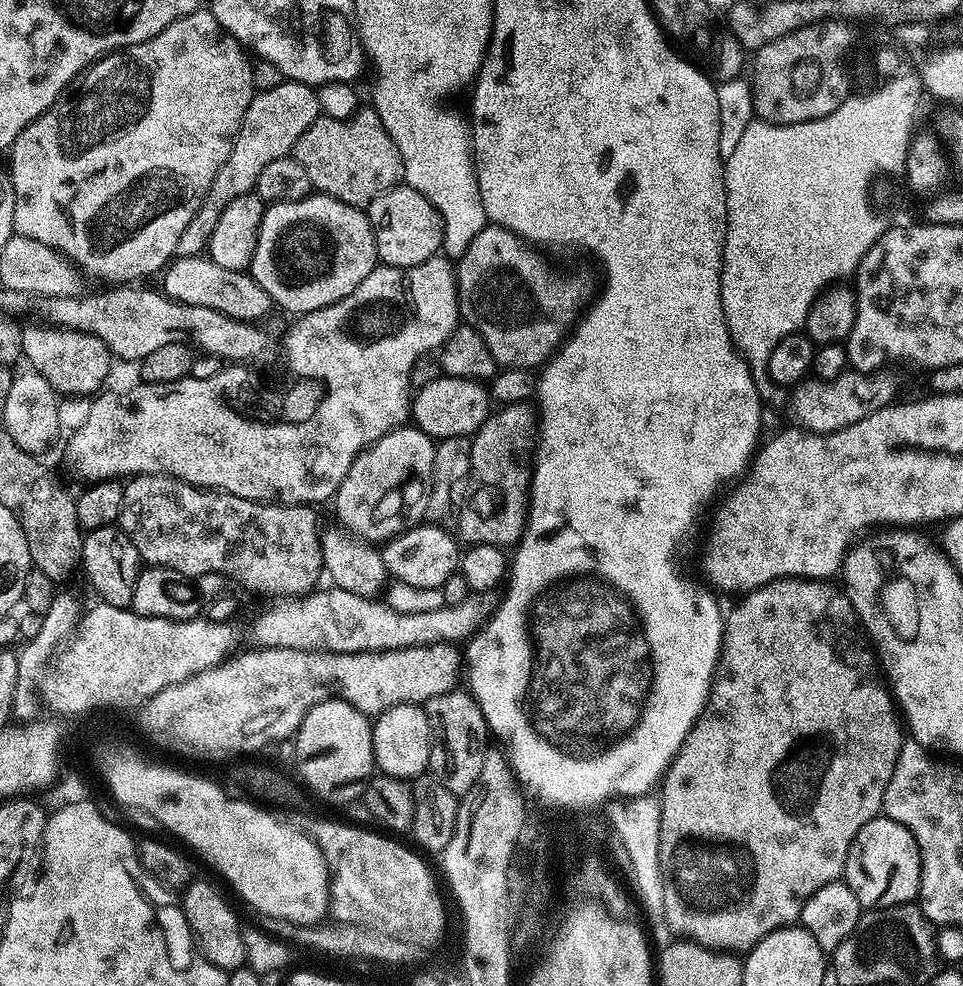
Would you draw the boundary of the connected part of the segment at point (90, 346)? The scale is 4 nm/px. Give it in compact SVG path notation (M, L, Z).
M28 326L22 334L22 356L32 363L29 364L31 371L42 374L42 378L46 378L46 382L50 382L52 389L61 397L91 397L99 393L105 387L104 379L114 363L112 351L98 337L91 336L88 332L75 332L69 328L55 326L43 327Z

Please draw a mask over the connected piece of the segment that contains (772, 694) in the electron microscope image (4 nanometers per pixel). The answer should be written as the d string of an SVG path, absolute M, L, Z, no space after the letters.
M793 576L791 578L785 578L782 580L772 580L769 584L764 584L761 588L756 588L752 592L747 593L743 597L744 600L736 609L731 613L727 613L724 622L724 637L720 643L720 663L716 666L715 679L712 682L712 690L708 694L708 701L704 703L704 711L700 713L700 717L694 722L694 726L686 734L686 738L682 742L682 746L678 750L678 754L668 765L667 772L662 777L662 787L658 792L658 799L660 802L660 808L664 811L664 824L663 824L663 854L664 854L664 867L663 874L668 876L668 893L664 895L664 923L667 931L670 933L677 932L677 937L683 938L685 941L701 944L703 948L715 948L717 950L723 950L725 952L732 953L732 874L736 874L736 864L732 860L746 860L746 862L740 862L738 866L738 876L746 876L750 874L752 870L756 872L754 876L758 878L758 882L766 884L768 886L768 892L766 892L766 902L768 902L768 916L766 916L766 924L774 926L774 932L777 932L779 928L786 928L795 925L800 918L800 911L803 910L805 902L817 892L822 890L822 886L827 884L835 884L843 877L844 867L846 866L846 858L848 857L848 851L850 846L854 842L854 838L858 834L858 830L862 830L862 826L866 826L868 820L873 820L875 816L881 815L884 806L884 791L886 786L890 782L890 774L894 774L894 766L896 765L896 759L900 753L900 745L904 743L906 736L902 731L902 720L898 715L898 705L890 691L889 685L886 683L885 677L882 675L881 665L878 663L877 653L874 651L873 645L870 643L862 625L860 619L856 617L856 611L854 606L850 602L847 592L843 587L837 586L836 588L827 579L813 579L805 578L802 576Z

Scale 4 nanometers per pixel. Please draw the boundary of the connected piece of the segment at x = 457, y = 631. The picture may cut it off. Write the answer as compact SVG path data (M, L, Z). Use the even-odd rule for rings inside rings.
M335 586L327 587L313 590L306 596L273 599L265 612L253 618L251 643L257 648L354 654L464 642L484 627L501 599L495 591L469 592L462 602L445 604L438 610L403 612L394 610L380 598L350 594L350 590Z

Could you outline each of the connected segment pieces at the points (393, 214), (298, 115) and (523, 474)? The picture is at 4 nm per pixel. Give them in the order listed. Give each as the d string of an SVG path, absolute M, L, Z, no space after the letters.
M397 186L374 198L367 209L368 221L374 230L376 259L390 268L409 268L426 262L441 251L444 224L438 210L418 190Z
M285 80L273 90L256 92L243 115L242 126L230 150L230 158L218 170L218 178L210 186L202 206L190 218L190 226L182 234L176 247L177 253L183 256L201 255L211 245L214 226L218 226L218 218L222 218L222 210L234 202L234 198L249 195L258 182L258 174L274 158L289 155L294 149L302 133L306 131L321 115L317 91L309 84Z
M528 402L505 404L496 411L489 415L484 425L471 437L468 471L472 485L460 508L459 536L468 546L515 545L524 532L528 518L534 453L538 447L538 412Z

